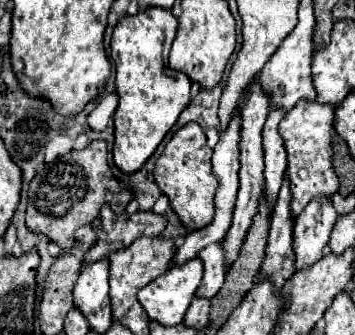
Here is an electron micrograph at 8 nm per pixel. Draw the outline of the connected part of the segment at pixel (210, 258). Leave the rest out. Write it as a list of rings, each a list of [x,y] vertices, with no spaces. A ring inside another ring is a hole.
[[[219,240],[219,244],[209,244],[207,248],[203,248],[199,252],[203,266],[205,266],[205,276],[203,282],[197,290],[197,296],[205,296],[211,298],[219,292],[219,288],[223,286],[227,268],[225,268],[225,252],[223,252],[223,240]]]

